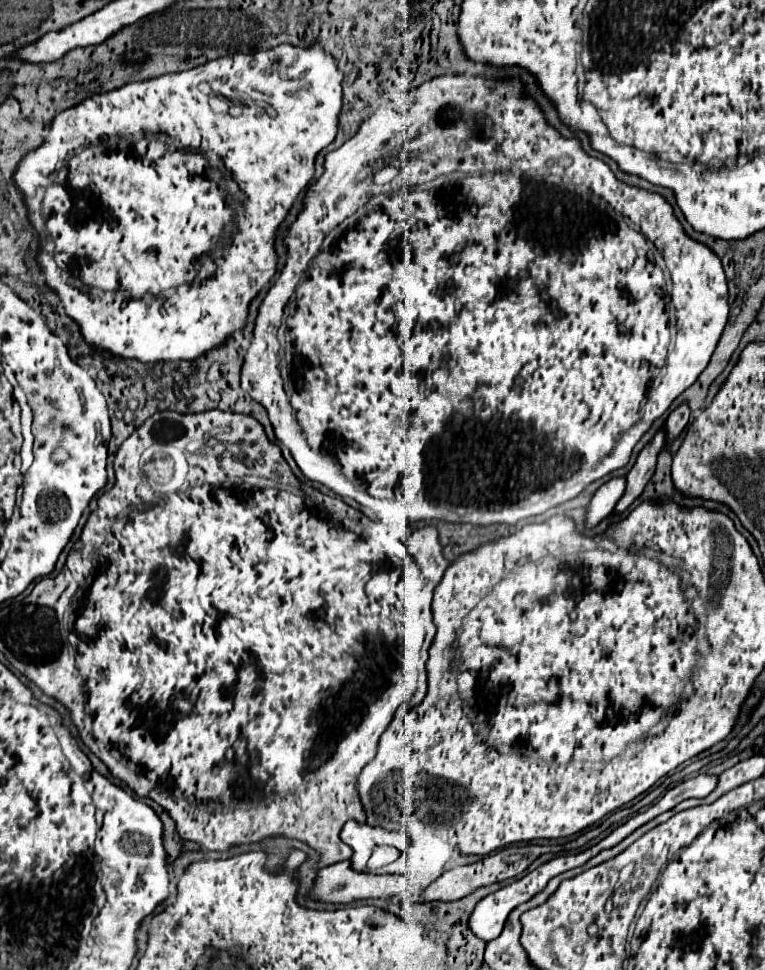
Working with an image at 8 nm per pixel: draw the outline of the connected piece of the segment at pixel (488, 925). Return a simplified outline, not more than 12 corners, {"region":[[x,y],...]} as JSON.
{"region":[[603,842],[553,858],[521,880],[485,896],[469,930],[491,942],[509,912],[531,900],[553,876],[585,864]]}

